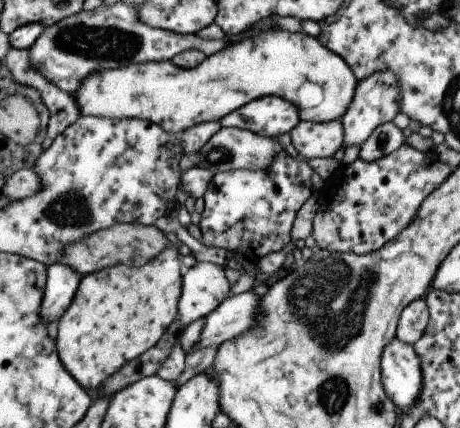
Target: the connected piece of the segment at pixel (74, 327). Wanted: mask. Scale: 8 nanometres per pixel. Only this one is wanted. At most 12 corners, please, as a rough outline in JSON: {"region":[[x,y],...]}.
{"region":[[179,245],[80,278],[57,320],[93,390],[177,318]]}

